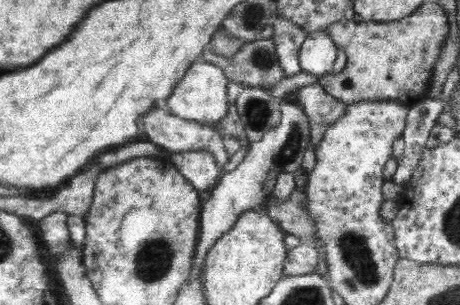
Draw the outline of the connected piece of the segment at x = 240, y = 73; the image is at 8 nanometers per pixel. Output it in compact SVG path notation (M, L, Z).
M270 38L245 41L233 56L221 56L209 50L199 54L198 62L219 66L229 82L270 89L283 80L284 73L278 64L275 43Z

